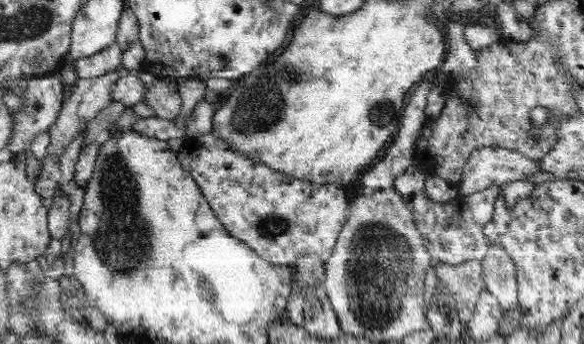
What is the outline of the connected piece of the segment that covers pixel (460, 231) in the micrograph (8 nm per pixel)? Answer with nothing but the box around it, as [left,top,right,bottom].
[393,163,501,265]

